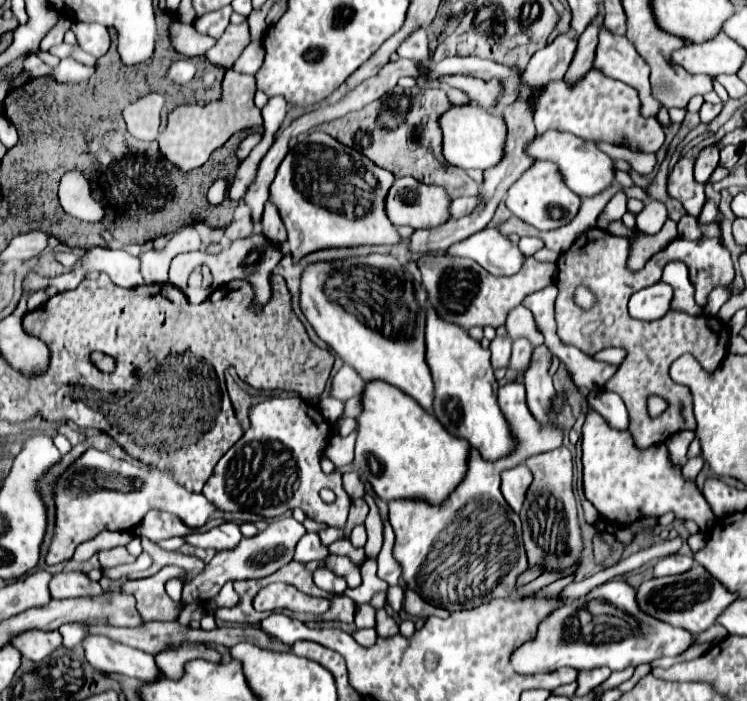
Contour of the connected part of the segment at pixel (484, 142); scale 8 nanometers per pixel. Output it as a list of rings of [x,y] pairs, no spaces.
[[[452,105],[440,119],[442,131],[442,155],[448,163],[460,169],[488,169],[502,159],[502,147],[506,137],[506,125],[502,117],[496,117],[480,105]]]

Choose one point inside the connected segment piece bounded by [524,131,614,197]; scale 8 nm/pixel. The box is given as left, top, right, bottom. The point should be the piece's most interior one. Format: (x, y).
(585, 169)

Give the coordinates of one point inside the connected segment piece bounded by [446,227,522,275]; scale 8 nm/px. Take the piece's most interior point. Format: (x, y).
(490, 248)

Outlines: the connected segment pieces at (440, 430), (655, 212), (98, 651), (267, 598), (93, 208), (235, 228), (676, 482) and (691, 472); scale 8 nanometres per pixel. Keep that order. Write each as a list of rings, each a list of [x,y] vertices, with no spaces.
[[[366,381],[362,393],[362,413],[356,419],[356,449],[354,449],[354,463],[358,465],[362,477],[372,485],[374,493],[384,499],[424,499],[432,505],[438,505],[456,489],[456,485],[464,479],[466,463],[468,463],[468,441],[462,437],[450,435],[440,421],[428,413],[426,409],[420,409],[412,397],[396,389],[394,385],[386,381]]]
[[[644,201],[644,209],[636,215],[636,227],[648,235],[654,235],[662,229],[668,219],[666,207],[658,201]]]
[[[104,635],[84,637],[82,647],[88,663],[98,671],[122,673],[122,675],[140,679],[144,683],[156,681],[160,677],[160,671],[156,669],[156,663],[154,663],[154,655],[116,643]]]
[[[271,583],[268,587],[260,589],[254,599],[256,611],[290,609],[290,611],[308,611],[308,613],[320,615],[328,611],[328,607],[330,607],[328,601],[309,596],[286,583]]]
[[[80,169],[66,171],[58,187],[59,202],[70,216],[82,221],[100,221],[104,205],[92,197],[92,187]]]
[[[248,217],[248,219],[232,221],[232,223],[226,227],[224,235],[226,235],[230,241],[236,241],[236,239],[242,239],[242,237],[252,235],[252,221],[250,221],[250,217]]]
[[[588,411],[586,423],[582,427],[582,463],[584,463],[584,495],[586,499],[596,507],[600,517],[616,527],[630,527],[634,521],[644,517],[662,517],[664,513],[674,513],[676,519],[692,519],[698,523],[700,531],[708,531],[712,527],[712,521],[716,521],[716,515],[712,513],[710,505],[702,497],[702,491],[698,491],[694,481],[686,481],[682,477],[682,467],[674,465],[670,461],[670,451],[664,443],[650,445],[646,449],[640,449],[634,445],[634,439],[628,431],[612,429],[606,419],[602,419],[598,413]]]
[[[696,455],[694,459],[688,459],[686,465],[684,465],[684,475],[686,475],[686,479],[694,479],[694,477],[698,475],[698,471],[702,469],[702,465],[704,465],[704,457],[702,457],[702,455]]]

